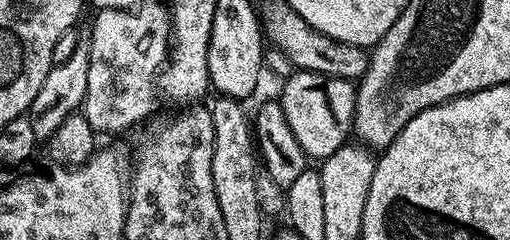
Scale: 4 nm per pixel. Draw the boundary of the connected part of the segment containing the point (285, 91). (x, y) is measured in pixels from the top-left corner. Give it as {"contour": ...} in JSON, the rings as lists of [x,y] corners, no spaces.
{"contour":[[[299,70],[285,77],[283,84],[280,103],[284,118],[288,118],[288,126],[292,126],[292,134],[296,134],[296,142],[300,142],[307,157],[315,156],[315,161],[321,162],[340,150],[354,126],[355,85],[342,77]]]}

